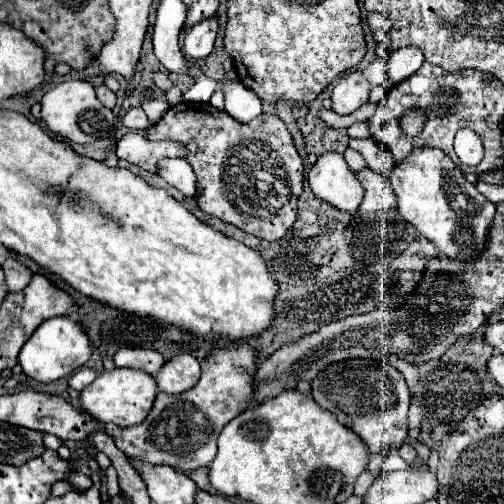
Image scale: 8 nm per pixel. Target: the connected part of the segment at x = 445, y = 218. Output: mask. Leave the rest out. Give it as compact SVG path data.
M428 146L412 150L404 162L392 168L388 182L396 194L398 212L420 234L434 242L440 254L468 260L484 248L496 204L482 196L474 184L466 182L460 166L456 166L450 156L444 154L444 150Z

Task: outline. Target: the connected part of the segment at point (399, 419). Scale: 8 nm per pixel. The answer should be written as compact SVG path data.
M350 358L334 362L312 380L310 394L322 408L334 412L344 426L354 430L368 444L372 454L400 448L402 440L408 436L406 414L412 396L402 372L392 368L384 358Z

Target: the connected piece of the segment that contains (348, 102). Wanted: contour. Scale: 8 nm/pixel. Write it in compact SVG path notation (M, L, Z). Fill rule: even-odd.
M350 72L340 78L340 82L334 86L332 102L334 112L338 114L352 114L356 108L368 102L368 94L372 90L372 84L366 80L362 72Z

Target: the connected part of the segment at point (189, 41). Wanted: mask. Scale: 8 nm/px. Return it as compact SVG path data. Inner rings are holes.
M216 16L200 20L196 26L192 26L186 32L186 42L182 48L184 56L192 62L206 58L214 50L216 34L218 34L218 18Z

